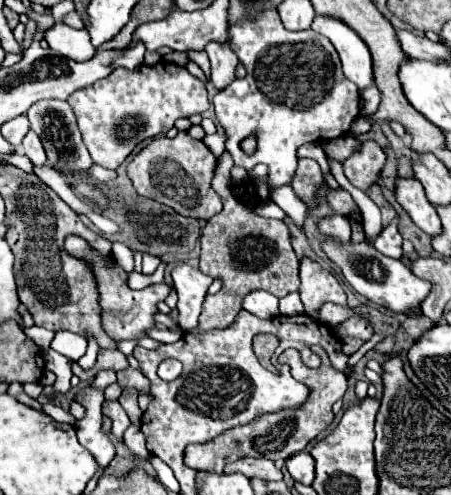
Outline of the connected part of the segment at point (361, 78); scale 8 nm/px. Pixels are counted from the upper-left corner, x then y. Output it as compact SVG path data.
M315 16L313 26L315 32L327 36L335 50L339 52L343 74L355 82L359 90L365 90L373 84L373 68L371 68L371 54L365 42L343 22L329 16Z

